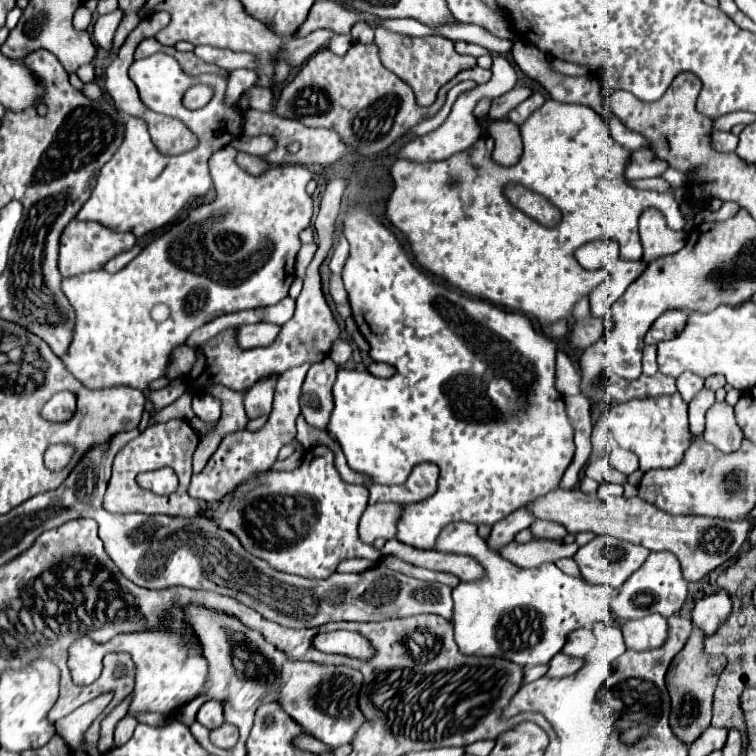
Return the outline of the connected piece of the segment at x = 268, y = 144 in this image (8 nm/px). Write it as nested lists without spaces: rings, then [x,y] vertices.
[[[241,134],[237,140],[233,140],[231,146],[237,148],[239,152],[247,152],[247,154],[253,154],[253,156],[265,156],[275,148],[275,142],[273,142],[271,136],[249,138],[249,136]]]

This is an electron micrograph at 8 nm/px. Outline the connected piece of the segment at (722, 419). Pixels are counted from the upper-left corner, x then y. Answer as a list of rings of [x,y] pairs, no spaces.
[[[715,402],[707,412],[707,428],[703,440],[729,454],[741,446],[743,432],[735,420],[733,406],[727,402]]]

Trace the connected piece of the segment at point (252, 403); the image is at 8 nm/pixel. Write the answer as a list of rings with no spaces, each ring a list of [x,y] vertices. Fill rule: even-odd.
[[[267,376],[265,380],[259,380],[255,386],[249,388],[245,396],[245,410],[247,410],[249,420],[271,412],[275,382],[277,382],[277,376]]]

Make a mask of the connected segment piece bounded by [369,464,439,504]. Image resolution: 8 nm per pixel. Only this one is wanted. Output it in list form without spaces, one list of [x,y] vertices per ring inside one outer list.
[[[419,464],[413,468],[411,476],[401,486],[385,486],[385,484],[371,484],[369,486],[369,504],[377,502],[397,502],[397,504],[411,504],[425,500],[437,488],[439,468],[435,464]]]

